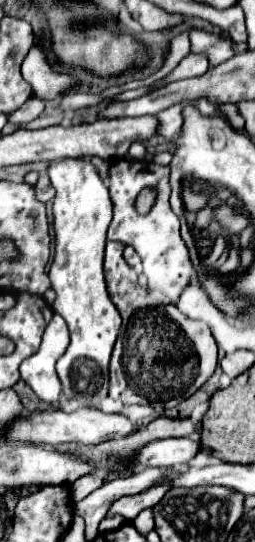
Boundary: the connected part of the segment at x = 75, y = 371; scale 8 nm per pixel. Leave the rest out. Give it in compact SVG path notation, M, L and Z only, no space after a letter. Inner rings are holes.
M89 159L55 161L49 167L49 177L57 191L53 199L55 259L49 269L51 287L57 293L53 309L67 321L71 333L71 343L57 361L57 373L65 395L85 397L87 405L97 405L107 397L109 357L121 327L121 315L109 299L103 277L105 235L113 205L107 185Z

